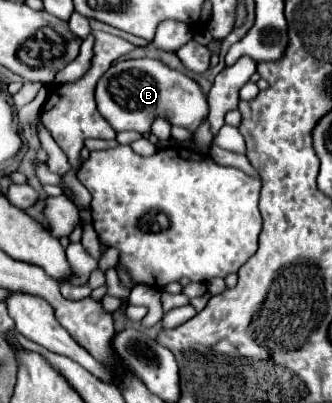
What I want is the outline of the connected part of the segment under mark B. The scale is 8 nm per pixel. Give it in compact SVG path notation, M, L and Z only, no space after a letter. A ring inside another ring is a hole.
M147 57L111 65L97 83L95 99L99 113L115 131L139 131L141 135L151 129L155 117L165 117L171 125L181 125L193 131L209 113L207 97L191 77Z

